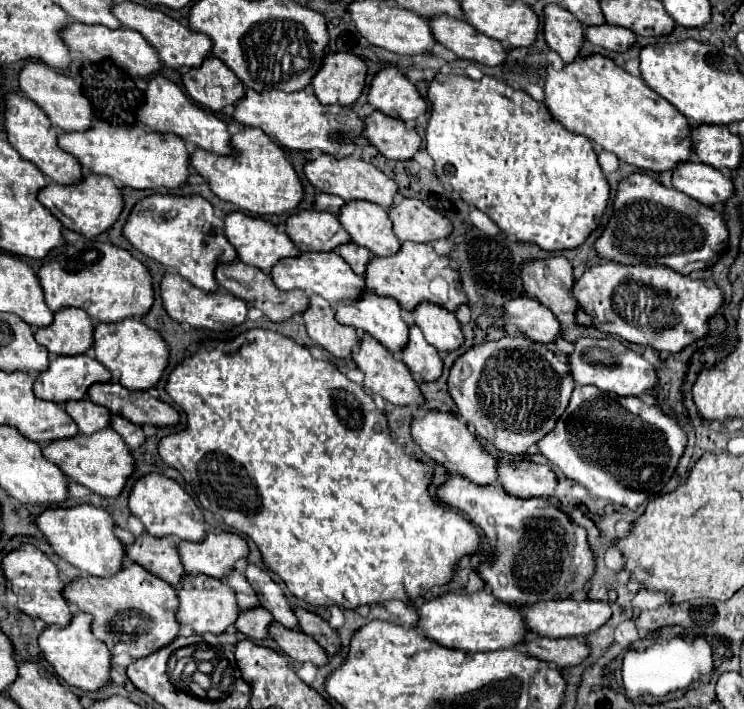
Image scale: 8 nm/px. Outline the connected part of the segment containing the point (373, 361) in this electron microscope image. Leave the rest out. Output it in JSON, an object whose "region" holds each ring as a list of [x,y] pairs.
{"region":[[[362,334],[358,340],[358,350],[352,352],[352,360],[356,362],[356,366],[364,372],[364,386],[370,392],[378,392],[384,400],[396,404],[396,406],[408,406],[408,404],[422,404],[422,394],[420,388],[416,384],[416,380],[412,378],[408,366],[394,356],[388,348],[380,346],[380,342],[376,342],[376,338],[372,338],[370,334]]]}

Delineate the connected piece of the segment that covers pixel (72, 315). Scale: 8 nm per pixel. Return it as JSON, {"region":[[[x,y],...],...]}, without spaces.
{"region":[[[64,308],[54,314],[52,326],[44,326],[34,332],[38,344],[42,344],[52,356],[84,354],[92,346],[94,322],[84,310]]]}

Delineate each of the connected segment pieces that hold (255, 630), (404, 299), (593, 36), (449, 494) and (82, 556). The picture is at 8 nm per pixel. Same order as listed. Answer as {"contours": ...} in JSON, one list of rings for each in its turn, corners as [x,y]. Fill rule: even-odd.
{"contours":[[[[256,606],[256,610],[242,610],[240,612],[240,618],[236,618],[236,628],[246,634],[248,638],[252,640],[258,640],[258,638],[266,638],[268,636],[268,624],[272,622],[272,614],[262,608],[262,606]]],[[[404,242],[402,248],[396,254],[392,254],[392,256],[382,256],[382,258],[374,256],[368,262],[368,268],[366,268],[368,288],[372,292],[376,292],[378,296],[390,296],[390,298],[394,298],[396,302],[400,302],[400,306],[404,310],[414,310],[414,306],[418,306],[424,300],[434,302],[434,304],[442,304],[448,310],[454,310],[456,306],[466,304],[466,296],[460,294],[460,292],[456,292],[456,288],[454,288],[456,280],[460,280],[460,276],[458,276],[458,270],[450,268],[448,256],[438,256],[428,244],[416,244],[416,242]],[[436,276],[444,278],[448,282],[448,286],[450,286],[450,292],[448,292],[446,300],[440,300],[438,296],[434,296],[430,292],[430,282]]],[[[600,24],[600,26],[592,26],[592,28],[588,26],[584,30],[584,36],[588,42],[602,46],[606,50],[612,50],[612,52],[624,52],[636,40],[632,30],[612,26],[612,24]]],[[[450,476],[444,484],[436,488],[436,498],[454,510],[460,510],[464,516],[468,516],[484,534],[486,542],[490,544],[494,558],[492,562],[482,562],[478,572],[482,580],[490,586],[492,594],[508,604],[534,604],[540,600],[560,600],[568,598],[568,594],[582,590],[590,576],[594,574],[594,558],[586,540],[586,530],[570,522],[570,518],[560,512],[556,506],[548,504],[544,498],[516,498],[504,492],[500,484],[488,484],[488,486],[476,486],[474,482],[468,482],[468,478],[462,476]]],[[[78,504],[72,508],[48,508],[34,518],[34,524],[44,534],[52,550],[72,566],[90,576],[112,576],[122,566],[124,546],[114,536],[114,522],[110,514],[92,504]]]]}

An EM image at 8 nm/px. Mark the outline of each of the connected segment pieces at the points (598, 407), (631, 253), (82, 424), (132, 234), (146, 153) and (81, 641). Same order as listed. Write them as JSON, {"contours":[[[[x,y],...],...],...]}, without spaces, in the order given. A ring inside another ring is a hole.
{"contours":[[[[576,386],[570,404],[558,418],[554,430],[536,446],[544,458],[560,468],[566,478],[582,484],[590,496],[636,510],[644,500],[658,494],[674,474],[686,446],[686,434],[678,422],[666,416],[658,406],[648,406],[638,396],[618,396],[612,392],[600,392],[596,386]]],[[[630,174],[618,184],[612,212],[602,236],[594,242],[600,258],[618,264],[666,266],[680,274],[704,270],[720,258],[728,244],[722,216],[676,188],[662,186],[648,174]]],[[[86,398],[80,402],[66,402],[64,410],[76,422],[80,434],[94,434],[96,430],[102,430],[110,424],[110,412]]],[[[156,192],[142,198],[130,210],[122,234],[138,252],[168,268],[174,268],[182,278],[204,292],[218,290],[218,284],[214,280],[216,264],[232,262],[236,258],[236,250],[224,236],[222,220],[214,216],[212,204],[198,194],[178,196]]],[[[96,120],[92,130],[80,130],[76,134],[58,136],[58,146],[78,158],[82,170],[110,176],[120,180],[120,184],[138,190],[172,190],[186,182],[190,174],[188,166],[188,146],[176,134],[156,134],[154,130],[144,130],[142,126],[110,126],[108,122]]],[[[74,614],[68,626],[46,626],[44,632],[38,636],[38,646],[44,658],[50,662],[54,672],[66,680],[70,686],[78,686],[82,690],[98,690],[100,686],[110,682],[110,650],[104,642],[94,638],[90,630],[92,616],[90,614]]]]}

